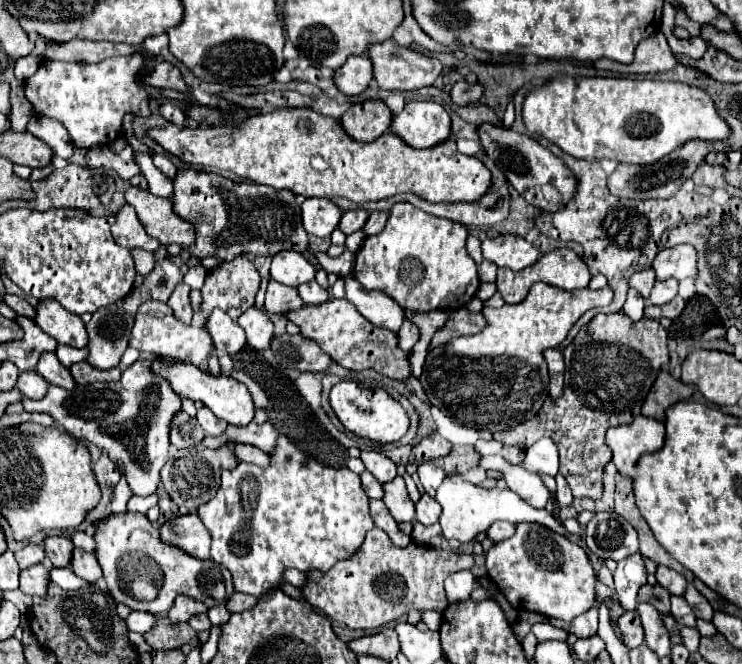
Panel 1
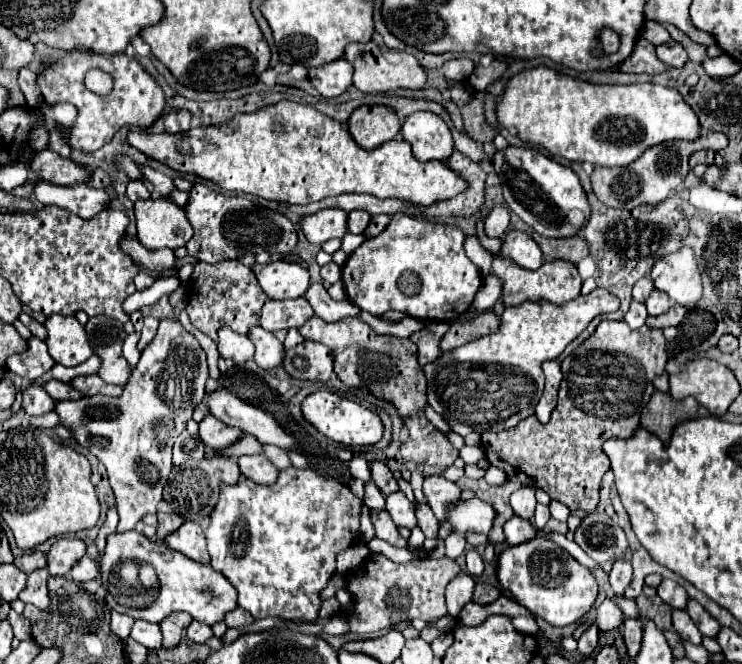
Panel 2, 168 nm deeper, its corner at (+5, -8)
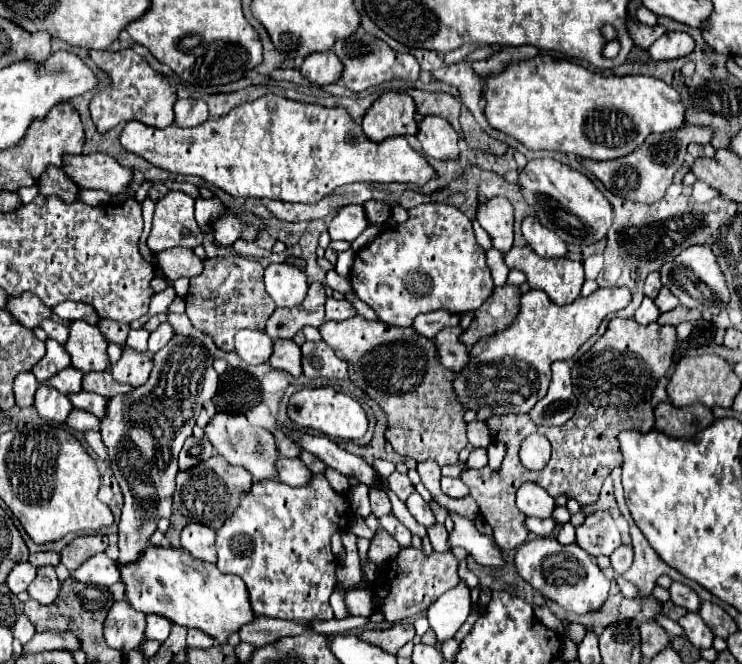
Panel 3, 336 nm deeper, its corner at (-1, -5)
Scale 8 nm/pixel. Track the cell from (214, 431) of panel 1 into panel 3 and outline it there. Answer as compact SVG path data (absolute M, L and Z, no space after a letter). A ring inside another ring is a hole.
M216 413L210 423L204 427L206 437L214 445L214 449L232 465L244 467L250 471L254 481L264 481L264 479L276 479L276 457L278 457L278 447L274 441L274 435L264 429L264 427L254 427L248 423L244 415L228 415L228 413Z

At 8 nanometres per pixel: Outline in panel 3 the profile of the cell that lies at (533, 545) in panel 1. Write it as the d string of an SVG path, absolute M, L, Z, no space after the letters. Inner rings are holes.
M538 537L526 541L516 553L516 569L524 581L528 581L546 599L556 601L562 609L576 615L600 611L606 603L610 581L596 565L596 559L588 555L580 545L562 545L552 537Z

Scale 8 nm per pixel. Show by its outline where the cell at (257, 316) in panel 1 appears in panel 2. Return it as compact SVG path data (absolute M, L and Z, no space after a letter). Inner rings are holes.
M252 326L250 332L248 332L248 338L256 346L254 360L256 360L256 364L260 368L270 370L270 368L282 366L284 346L282 346L282 342L274 334L270 334L268 330L262 330L260 326Z

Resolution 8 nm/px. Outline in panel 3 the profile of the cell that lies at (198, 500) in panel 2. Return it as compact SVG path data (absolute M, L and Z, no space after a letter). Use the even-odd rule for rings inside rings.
M214 455L212 459L202 461L196 467L178 473L174 491L174 509L194 523L204 523L212 529L220 529L224 521L234 515L242 495L248 493L250 487L252 487L252 475L248 475L244 467L234 467L226 459L220 459L220 455Z

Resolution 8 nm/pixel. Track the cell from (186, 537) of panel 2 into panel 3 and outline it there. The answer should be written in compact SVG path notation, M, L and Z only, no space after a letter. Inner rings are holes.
M188 523L182 531L182 547L200 561L216 563L214 537L216 531L212 531L210 527L204 527L200 523Z

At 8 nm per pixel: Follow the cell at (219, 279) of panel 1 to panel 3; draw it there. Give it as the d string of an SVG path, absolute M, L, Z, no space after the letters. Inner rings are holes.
M226 255L204 259L204 271L190 279L190 289L186 299L186 315L192 325L204 335L212 337L218 349L234 351L234 335L240 329L266 327L268 317L274 313L276 305L268 299L264 289L264 267L248 257Z

